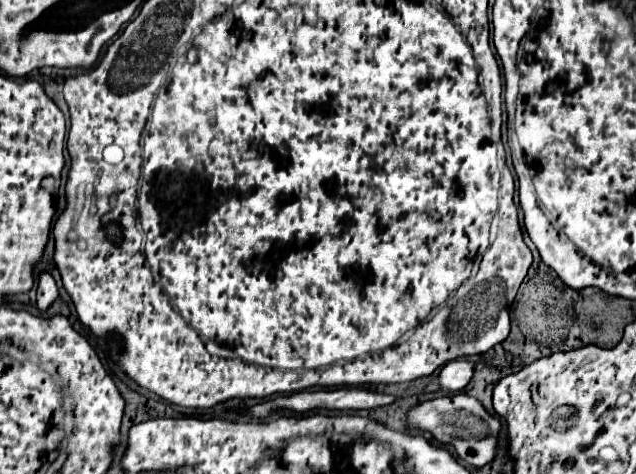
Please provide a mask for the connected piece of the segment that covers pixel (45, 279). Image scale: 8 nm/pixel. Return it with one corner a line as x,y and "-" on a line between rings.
41,273
37,283
37,307
41,311
47,311
57,299
59,299
59,291
53,277
49,273

